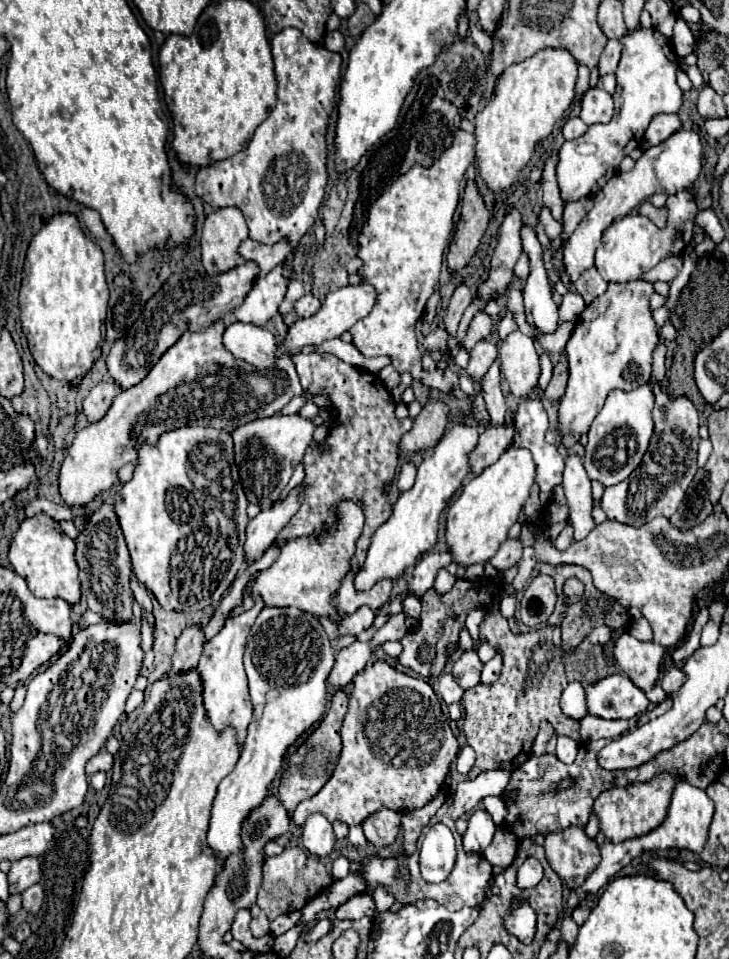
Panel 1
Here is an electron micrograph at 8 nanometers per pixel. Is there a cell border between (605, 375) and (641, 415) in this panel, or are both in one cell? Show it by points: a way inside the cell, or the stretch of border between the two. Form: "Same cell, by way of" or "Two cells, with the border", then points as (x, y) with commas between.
Two cells, with the border (587, 436), (595, 416), (603, 409), (607, 396), (613, 390), (631, 392), (631, 390), (637, 389), (651, 380)

